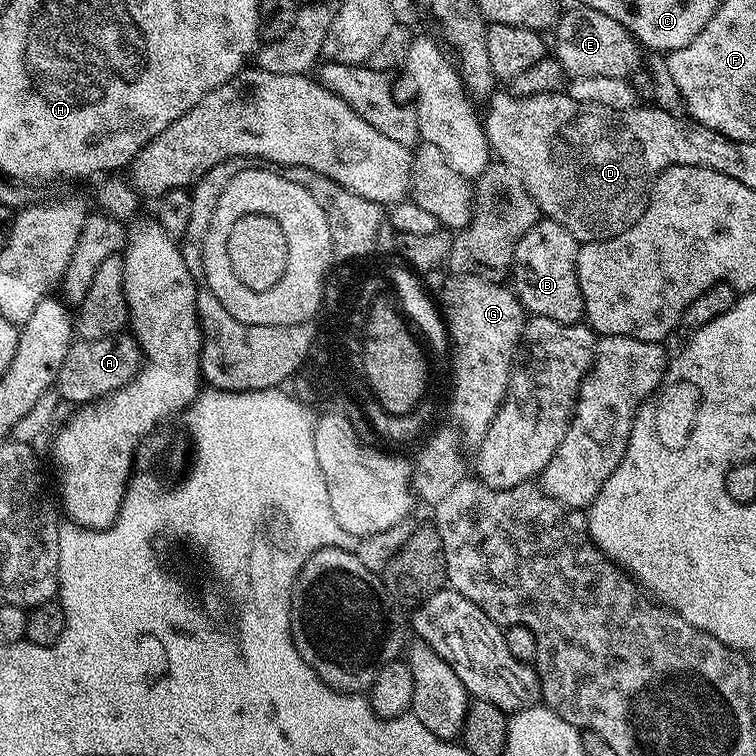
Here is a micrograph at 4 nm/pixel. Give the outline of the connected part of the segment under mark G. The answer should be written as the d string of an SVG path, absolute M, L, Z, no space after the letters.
M456 276L455 278L452 278L452 281L450 281L444 289L441 290L440 300L438 296L439 307L444 307L444 312L442 311L442 319L443 323L446 325L447 335L450 337L450 348L451 351L456 351L452 356L452 368L456 371L456 385L451 385L450 399L452 398L452 416L456 419L454 424L465 445L472 444L471 446L479 446L482 442L482 438L486 434L486 430L490 426L490 422L494 422L494 414L498 414L500 403L504 401L508 395L508 379L512 377L514 361L517 359L518 349L521 347L522 337L526 331L526 313L524 311L524 306L521 304L520 299L516 297L515 291L508 286L503 288L504 286L503 283L495 280L483 280L480 276Z

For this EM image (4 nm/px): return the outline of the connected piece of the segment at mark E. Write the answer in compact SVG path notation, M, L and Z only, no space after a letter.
M577 6L563 13L554 29L556 35L556 61L563 66L569 77L597 76L598 78L622 78L628 80L642 64L641 45L636 43L622 22L614 22L610 14Z

